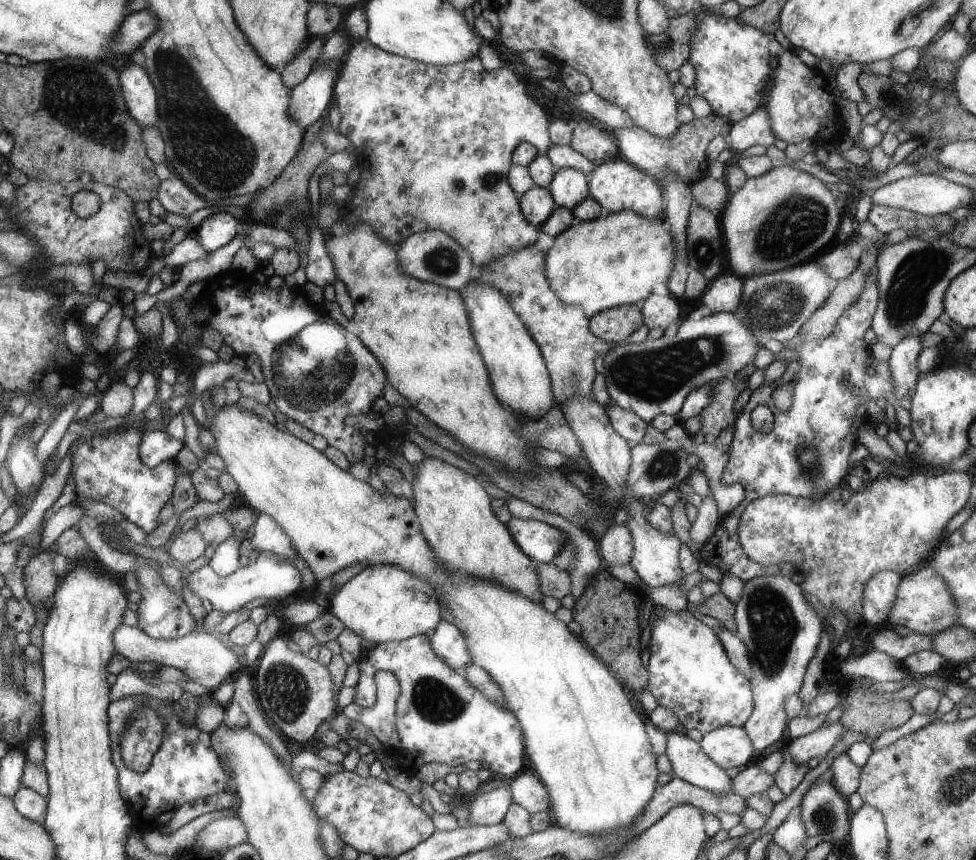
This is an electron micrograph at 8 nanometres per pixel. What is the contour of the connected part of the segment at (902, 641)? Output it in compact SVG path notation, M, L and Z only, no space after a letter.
M892 628L877 632L868 640L868 644L872 646L872 650L887 654L900 662L915 652L934 651L932 640L932 636L919 632L910 632L901 637Z

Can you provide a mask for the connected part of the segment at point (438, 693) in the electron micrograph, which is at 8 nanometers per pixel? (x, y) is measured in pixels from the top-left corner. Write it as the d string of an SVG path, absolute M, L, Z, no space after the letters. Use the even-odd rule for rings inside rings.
M416 635L412 638L401 640L401 641L388 641L382 644L377 644L375 648L364 652L361 658L358 658L358 668L359 668L359 680L355 686L355 697L354 702L358 704L358 706L362 706L363 708L372 708L376 702L376 687L374 685L374 674L375 672L386 671L394 674L394 676L398 679L400 694L398 695L396 701L396 712L395 712L395 725L396 730L399 736L399 742L401 745L399 746L399 752L404 754L405 756L410 756L412 758L413 767L412 773L417 773L418 768L422 766L422 764L426 764L427 762L439 762L440 764L447 764L448 766L456 766L458 764L466 764L466 762L470 762L470 760L480 760L480 762L486 762L488 764L489 770L492 772L493 777L501 777L503 780L511 780L513 777L520 772L520 768L522 768L522 764L524 764L524 745L525 742L522 742L522 728L521 723L514 716L513 713L502 708L502 706L494 704L490 702L488 698L484 696L481 692L478 692L469 682L468 679L464 676L464 674L458 673L454 670L454 668L450 668L450 665L442 660L442 657L438 658L437 653L433 651L433 646L430 646L431 640L429 636L426 635Z

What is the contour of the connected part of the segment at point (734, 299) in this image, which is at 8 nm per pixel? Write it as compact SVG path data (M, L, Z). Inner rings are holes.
M734 272L717 276L703 292L698 305L707 306L714 313L736 312L744 299L744 278Z

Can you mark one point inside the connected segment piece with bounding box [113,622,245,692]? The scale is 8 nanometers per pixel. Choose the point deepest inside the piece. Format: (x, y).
(203, 658)

